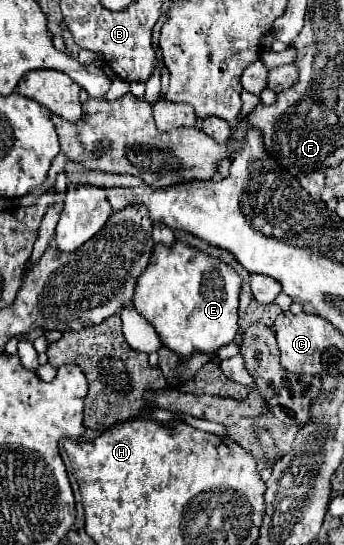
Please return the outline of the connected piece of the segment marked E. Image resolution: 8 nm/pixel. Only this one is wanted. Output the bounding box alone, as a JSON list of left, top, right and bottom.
[133,242,241,354]

